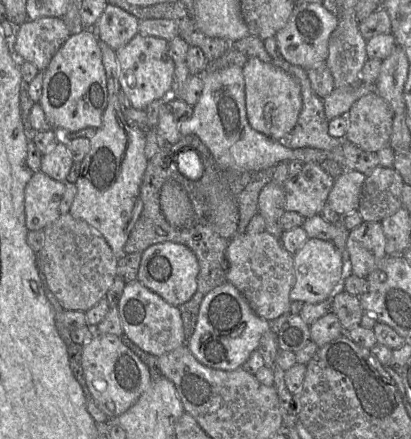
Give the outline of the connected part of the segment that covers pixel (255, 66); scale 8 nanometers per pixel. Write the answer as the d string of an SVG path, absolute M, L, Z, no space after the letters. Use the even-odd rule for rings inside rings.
M255 57L248 58L242 69L249 125L271 139L283 139L296 125L302 108L300 84L292 75L272 62L262 62Z

